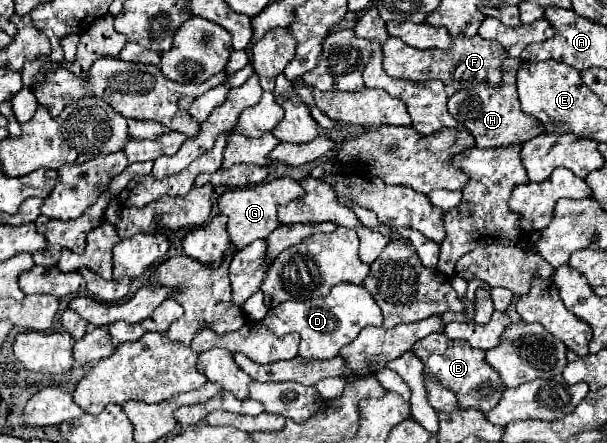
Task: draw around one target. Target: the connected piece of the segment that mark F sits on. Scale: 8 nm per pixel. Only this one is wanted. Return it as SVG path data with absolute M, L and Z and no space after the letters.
M457 35L451 39L453 39L451 53L443 53L439 49L427 49L427 51L415 49L395 37L389 37L383 43L383 53L385 53L383 67L391 77L409 79L409 81L439 79L453 91L471 89L471 85L479 85L479 83L489 83L491 87L501 85L501 65L507 59L507 51L503 49L503 45L499 45L497 41L481 39L479 35L473 37Z

